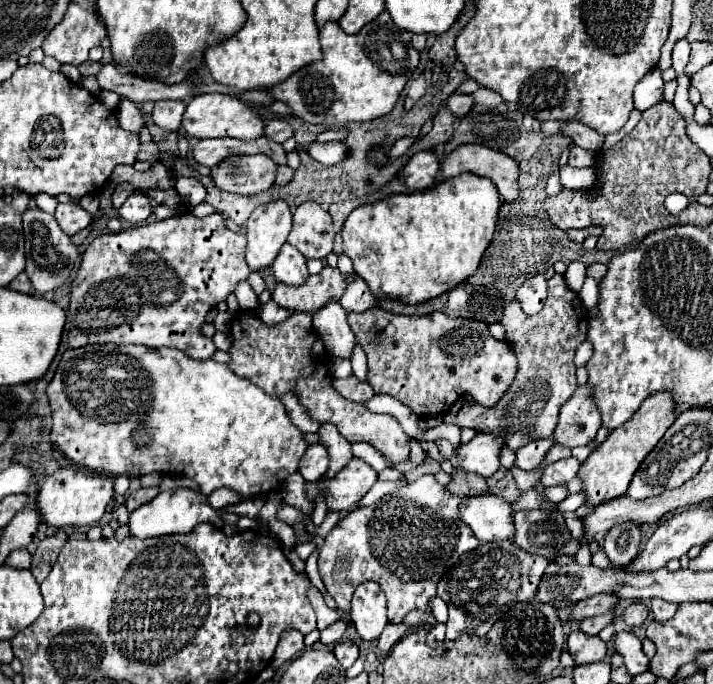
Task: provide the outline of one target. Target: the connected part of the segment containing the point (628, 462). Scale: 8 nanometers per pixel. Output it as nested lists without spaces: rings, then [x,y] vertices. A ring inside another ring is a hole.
[[[667,389],[649,395],[643,401],[643,405],[639,407],[639,411],[625,425],[613,429],[611,435],[607,437],[607,441],[589,455],[589,459],[579,469],[579,477],[585,483],[583,491],[589,497],[589,501],[587,501],[589,505],[599,505],[603,501],[625,495],[625,491],[631,483],[631,477],[635,475],[635,471],[639,469],[639,465],[643,463],[647,453],[659,443],[663,433],[675,423],[675,419],[677,419],[675,407],[677,407],[677,403],[673,401],[673,393],[669,393]]]

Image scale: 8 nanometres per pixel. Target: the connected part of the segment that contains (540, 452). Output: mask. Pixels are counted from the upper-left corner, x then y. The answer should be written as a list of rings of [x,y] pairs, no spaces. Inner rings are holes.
[[[547,437],[547,439],[537,439],[537,441],[531,441],[529,445],[521,447],[517,451],[517,461],[515,465],[523,471],[533,471],[533,469],[539,469],[541,463],[545,461],[545,455],[547,451],[555,445],[553,437]]]

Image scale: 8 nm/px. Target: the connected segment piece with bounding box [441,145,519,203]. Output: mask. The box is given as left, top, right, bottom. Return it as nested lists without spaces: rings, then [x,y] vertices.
[[[461,145],[445,159],[441,165],[441,175],[443,179],[451,179],[461,173],[489,177],[505,203],[511,203],[519,195],[519,165],[505,153],[483,145]]]

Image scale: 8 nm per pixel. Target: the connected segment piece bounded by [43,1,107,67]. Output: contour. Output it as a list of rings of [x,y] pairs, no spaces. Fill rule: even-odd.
[[[75,1],[69,5],[65,19],[47,35],[45,43],[43,43],[43,51],[49,57],[55,57],[59,63],[69,63],[69,65],[81,65],[87,61],[87,55],[93,47],[97,47],[103,39],[105,39],[107,31],[103,21],[99,19],[99,15],[95,15],[93,11],[89,11],[87,7],[77,5]]]

